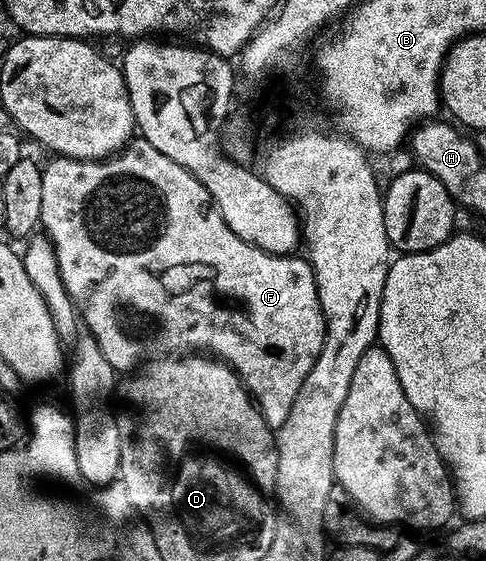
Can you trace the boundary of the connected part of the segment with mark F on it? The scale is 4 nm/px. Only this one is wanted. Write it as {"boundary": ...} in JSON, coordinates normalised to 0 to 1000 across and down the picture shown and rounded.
{"boundary":[[[282,242],[267,250],[253,266],[243,267],[239,275],[206,285],[169,285],[163,282],[130,282],[123,278],[103,280],[101,291],[84,296],[84,312],[88,314],[88,378],[84,380],[82,408],[88,412],[99,433],[109,440],[113,449],[113,463],[121,492],[130,496],[130,506],[138,513],[138,520],[146,528],[146,535],[160,549],[165,565],[179,579],[181,594],[189,595],[191,604],[212,620],[212,631],[220,635],[220,642],[228,642],[228,649],[245,663],[280,661],[298,651],[300,645],[313,645],[327,638],[344,638],[350,635],[444,635],[453,643],[465,645],[469,652],[479,654],[496,674],[498,681],[512,693],[512,701],[521,706],[521,715],[537,729],[537,740],[543,742],[547,756],[556,763],[576,763],[578,758],[599,742],[599,720],[607,720],[607,706],[615,706],[615,692],[623,692],[623,677],[632,677],[632,663],[640,663],[640,656],[648,649],[648,642],[656,635],[656,627],[665,620],[665,606],[669,604],[669,565],[665,563],[665,549],[656,542],[656,520],[648,506],[648,492],[644,481],[636,476],[634,465],[626,458],[597,456],[593,453],[551,453],[533,442],[525,442],[516,435],[508,435],[508,428],[492,428],[492,421],[484,421],[484,414],[475,414],[475,406],[467,406],[467,399],[459,392],[459,385],[451,378],[451,371],[438,367],[434,349],[426,342],[426,335],[418,335],[418,328],[409,328],[409,321],[401,321],[401,314],[393,307],[385,307],[385,299],[377,299],[368,292],[360,292],[360,285],[350,285],[346,278],[335,278],[335,271],[327,271],[327,264],[315,262],[300,246]]]}

